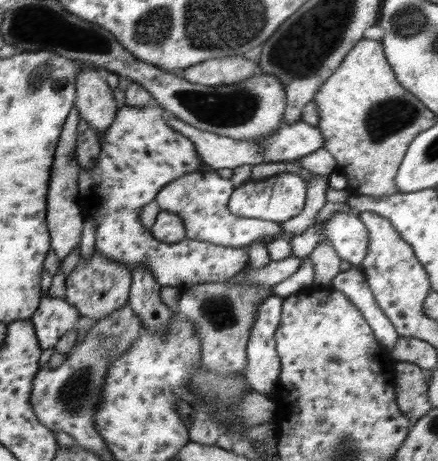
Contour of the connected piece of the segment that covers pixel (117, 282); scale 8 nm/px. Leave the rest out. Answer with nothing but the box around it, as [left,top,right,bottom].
[65,249,131,322]

